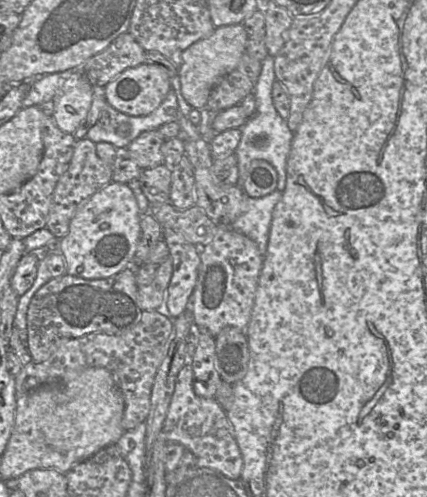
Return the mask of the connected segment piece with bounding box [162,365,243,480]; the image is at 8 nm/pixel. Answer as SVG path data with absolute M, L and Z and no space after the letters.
M185 365L177 376L162 435L166 441L177 442L192 452L198 465L214 469L230 479L240 479L243 459L227 413L215 399L195 394L191 365Z

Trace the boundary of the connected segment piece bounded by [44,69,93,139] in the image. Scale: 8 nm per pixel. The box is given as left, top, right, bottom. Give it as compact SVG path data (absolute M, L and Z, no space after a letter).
M81 69L70 72L48 107L49 115L62 131L85 137L85 121L93 100L92 86Z

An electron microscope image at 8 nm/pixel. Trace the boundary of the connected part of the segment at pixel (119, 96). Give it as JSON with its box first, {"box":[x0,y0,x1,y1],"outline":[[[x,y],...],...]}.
{"box":[103,63,172,116],"outline":[[[147,63],[124,70],[103,88],[106,102],[130,116],[151,114],[172,89],[165,71]]]}

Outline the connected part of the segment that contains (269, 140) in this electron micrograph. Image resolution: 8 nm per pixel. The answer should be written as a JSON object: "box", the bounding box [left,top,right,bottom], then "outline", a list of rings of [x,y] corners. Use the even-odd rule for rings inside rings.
{"box":[235,55,294,193],"outline":[[[268,55],[264,60],[261,61],[261,63],[262,63],[262,70],[254,89],[254,95],[255,95],[255,100],[256,100],[256,110],[255,110],[254,115],[248,118],[244,126],[241,128],[241,133],[242,133],[241,141],[235,152],[237,155],[238,186],[242,188],[247,169],[253,160],[265,160],[269,162],[277,171],[277,174],[278,174],[277,189],[282,193],[286,188],[287,158],[290,152],[294,132],[292,132],[289,129],[287,122],[279,115],[279,113],[276,111],[273,104],[272,85],[276,81],[276,77],[274,73],[274,57]],[[257,136],[266,136],[265,146],[262,146],[262,147],[255,146],[254,140]]]}

